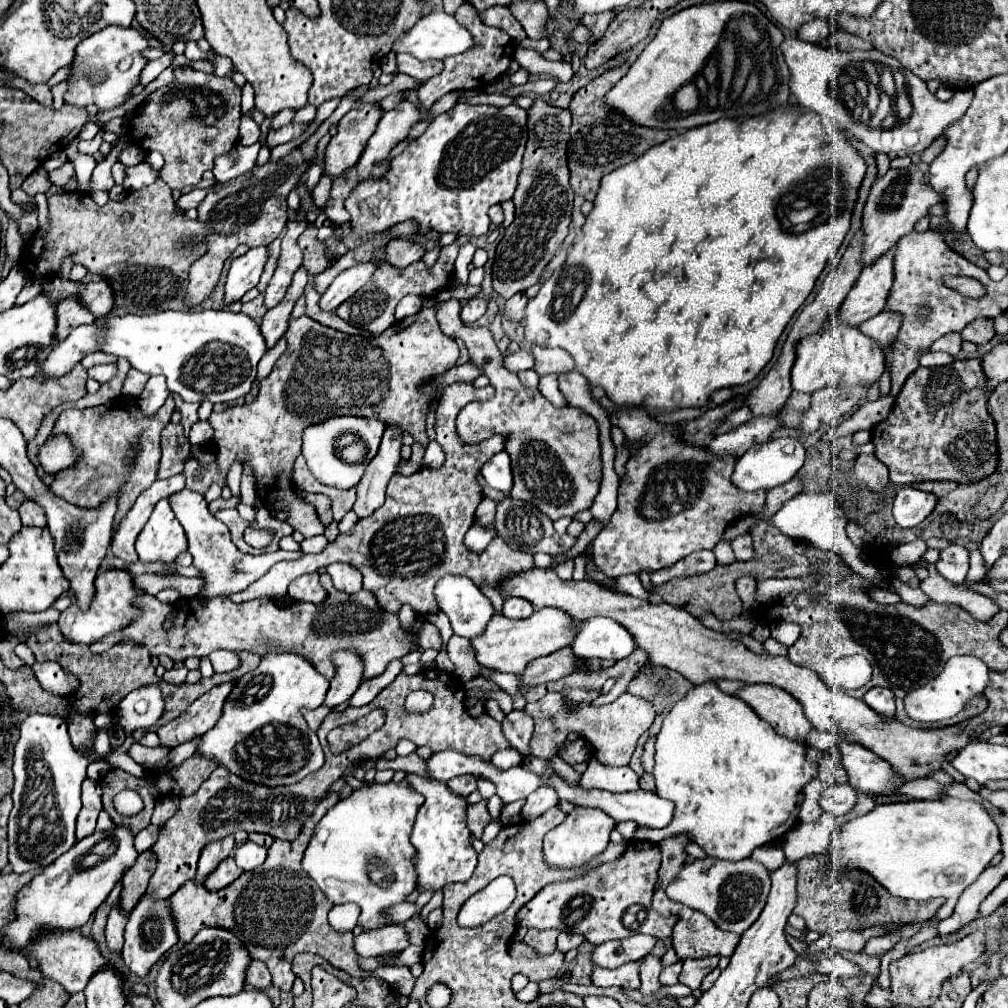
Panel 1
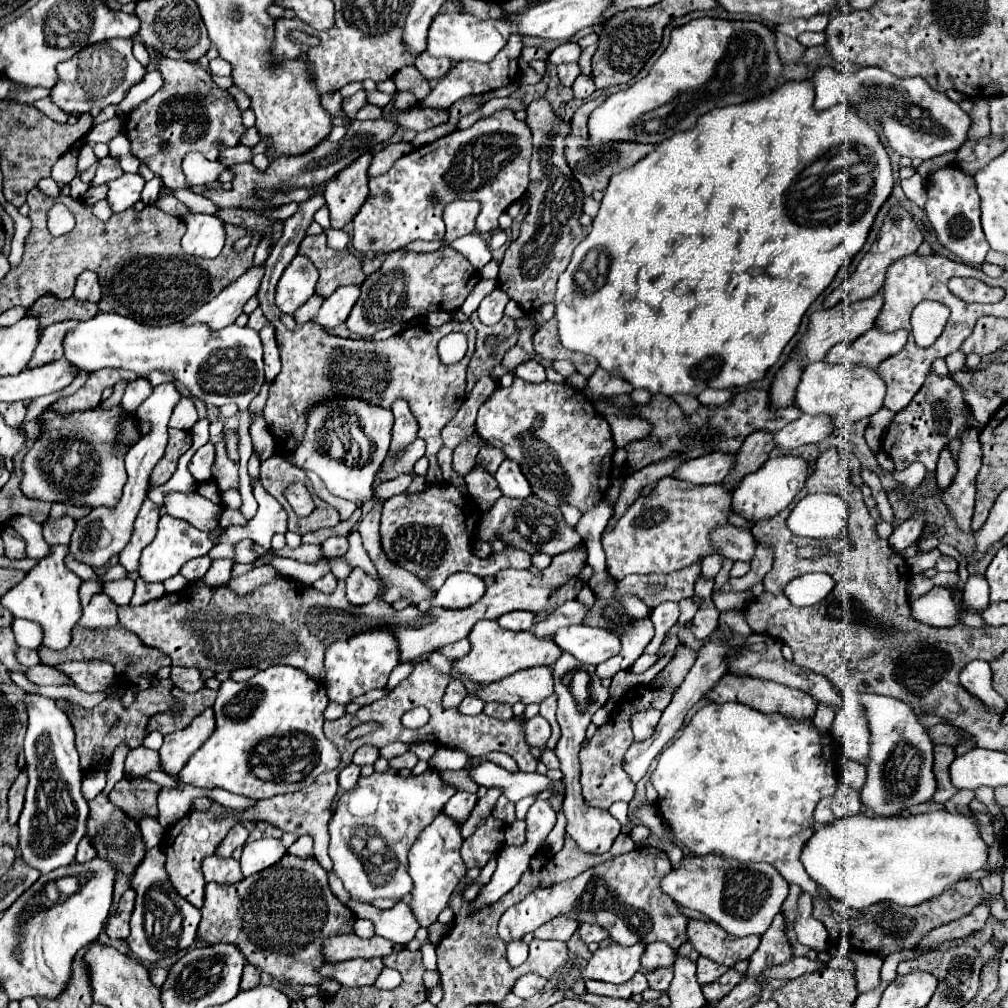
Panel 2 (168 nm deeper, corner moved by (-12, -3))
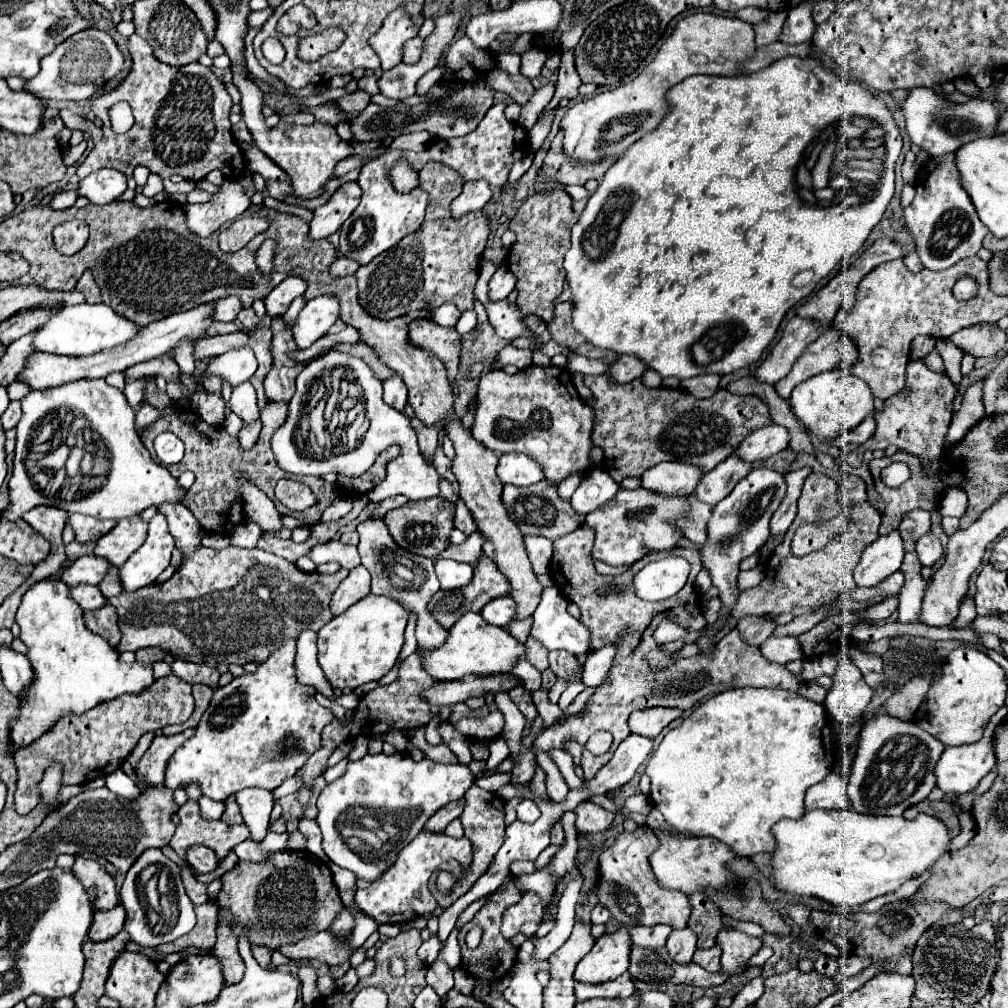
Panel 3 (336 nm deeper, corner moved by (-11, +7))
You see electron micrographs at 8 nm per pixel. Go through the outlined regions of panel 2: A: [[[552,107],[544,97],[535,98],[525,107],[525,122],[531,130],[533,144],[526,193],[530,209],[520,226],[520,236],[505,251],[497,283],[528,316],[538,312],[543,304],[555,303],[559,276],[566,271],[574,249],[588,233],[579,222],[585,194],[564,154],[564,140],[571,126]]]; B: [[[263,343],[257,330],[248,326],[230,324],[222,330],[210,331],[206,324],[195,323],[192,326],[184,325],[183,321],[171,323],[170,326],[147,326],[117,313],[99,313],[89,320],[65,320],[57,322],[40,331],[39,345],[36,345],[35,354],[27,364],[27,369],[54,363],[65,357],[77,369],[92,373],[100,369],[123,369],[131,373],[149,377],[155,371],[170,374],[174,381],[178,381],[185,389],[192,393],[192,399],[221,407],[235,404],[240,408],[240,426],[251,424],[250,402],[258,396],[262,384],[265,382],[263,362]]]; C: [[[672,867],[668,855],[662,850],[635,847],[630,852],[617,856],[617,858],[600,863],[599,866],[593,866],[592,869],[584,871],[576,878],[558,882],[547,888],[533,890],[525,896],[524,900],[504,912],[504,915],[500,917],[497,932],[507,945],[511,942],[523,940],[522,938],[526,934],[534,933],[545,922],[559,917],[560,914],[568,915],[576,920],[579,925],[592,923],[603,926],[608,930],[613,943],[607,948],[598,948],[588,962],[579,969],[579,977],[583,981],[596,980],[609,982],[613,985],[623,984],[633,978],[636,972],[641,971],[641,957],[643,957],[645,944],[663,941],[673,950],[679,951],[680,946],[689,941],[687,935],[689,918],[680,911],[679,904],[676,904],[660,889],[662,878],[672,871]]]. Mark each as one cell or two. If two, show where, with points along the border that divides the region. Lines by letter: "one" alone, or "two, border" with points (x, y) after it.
A: one
B: two, border (79, 321), (64, 335), (62, 341), (63, 356)
C: two, border (613, 943), (632, 945), (640, 941), (644, 945)

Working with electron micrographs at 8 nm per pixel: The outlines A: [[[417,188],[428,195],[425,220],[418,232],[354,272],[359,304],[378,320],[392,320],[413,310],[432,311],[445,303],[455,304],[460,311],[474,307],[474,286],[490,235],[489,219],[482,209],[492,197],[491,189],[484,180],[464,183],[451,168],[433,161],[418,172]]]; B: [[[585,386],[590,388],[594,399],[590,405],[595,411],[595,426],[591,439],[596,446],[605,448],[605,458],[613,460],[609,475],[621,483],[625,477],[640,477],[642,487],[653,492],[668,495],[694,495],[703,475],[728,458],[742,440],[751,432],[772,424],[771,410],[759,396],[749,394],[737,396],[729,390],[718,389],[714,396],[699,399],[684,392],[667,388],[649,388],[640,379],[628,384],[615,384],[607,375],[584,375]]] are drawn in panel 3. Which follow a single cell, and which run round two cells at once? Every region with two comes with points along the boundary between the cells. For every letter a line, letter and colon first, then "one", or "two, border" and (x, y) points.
A: two, border (464, 183), (461, 191), (450, 202), (449, 212), (458, 218), (471, 211), (481, 211)
B: two, border (705, 473), (696, 463), (665, 460), (652, 465), (640, 477)

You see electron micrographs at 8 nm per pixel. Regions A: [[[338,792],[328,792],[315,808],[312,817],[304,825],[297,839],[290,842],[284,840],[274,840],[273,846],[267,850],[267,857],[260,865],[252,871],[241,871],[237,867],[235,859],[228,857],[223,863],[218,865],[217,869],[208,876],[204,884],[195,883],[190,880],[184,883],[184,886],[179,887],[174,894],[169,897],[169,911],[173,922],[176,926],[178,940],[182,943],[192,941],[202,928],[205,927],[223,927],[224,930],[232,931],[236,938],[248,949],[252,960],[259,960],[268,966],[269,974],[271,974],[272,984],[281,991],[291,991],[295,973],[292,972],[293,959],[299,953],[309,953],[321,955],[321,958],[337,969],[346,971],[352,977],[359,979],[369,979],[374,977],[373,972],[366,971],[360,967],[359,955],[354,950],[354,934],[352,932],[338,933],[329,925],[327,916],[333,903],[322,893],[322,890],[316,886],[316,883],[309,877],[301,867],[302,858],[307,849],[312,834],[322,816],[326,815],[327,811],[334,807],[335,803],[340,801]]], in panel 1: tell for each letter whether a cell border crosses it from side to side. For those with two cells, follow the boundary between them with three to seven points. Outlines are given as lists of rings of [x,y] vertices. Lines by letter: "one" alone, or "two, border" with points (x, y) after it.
A: two, border (243, 872), (219, 890), (210, 891), (204, 884)

